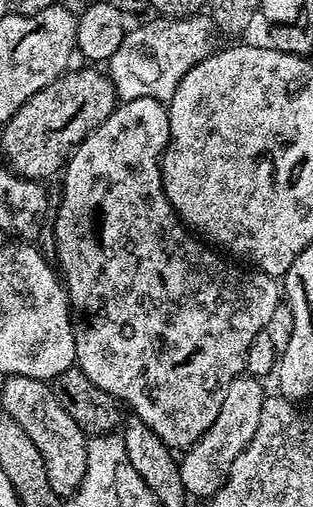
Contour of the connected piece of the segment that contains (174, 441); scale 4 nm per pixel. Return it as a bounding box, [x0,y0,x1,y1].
[52,97,280,449]

